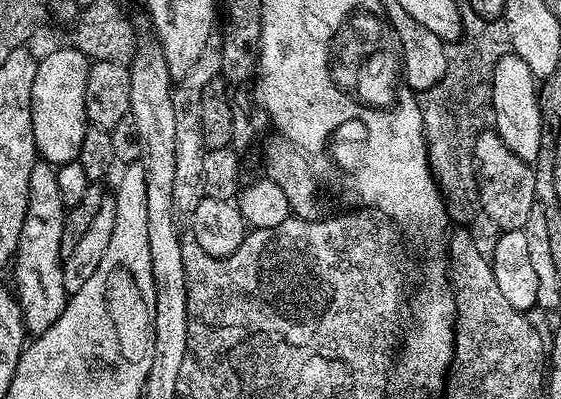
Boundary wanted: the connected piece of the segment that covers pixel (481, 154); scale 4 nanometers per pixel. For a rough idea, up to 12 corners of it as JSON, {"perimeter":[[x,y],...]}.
{"perimeter":[[494,130],[478,138],[480,201],[503,231],[538,203],[533,165]]}

